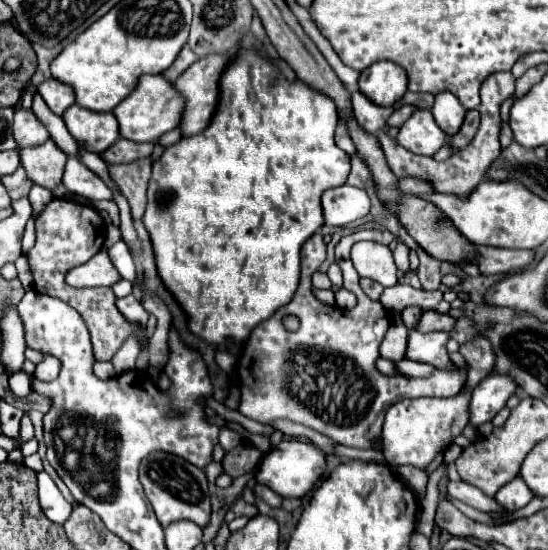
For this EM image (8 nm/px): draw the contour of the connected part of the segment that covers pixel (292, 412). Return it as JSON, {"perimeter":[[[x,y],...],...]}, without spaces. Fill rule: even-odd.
{"perimeter":[[[316,232],[304,246],[302,246],[302,278],[300,286],[292,298],[292,302],[284,308],[280,308],[272,318],[264,320],[260,326],[256,326],[250,334],[250,340],[246,342],[242,356],[238,360],[236,370],[240,370],[240,382],[242,382],[242,408],[245,416],[268,424],[278,418],[286,418],[292,422],[300,422],[304,426],[310,426],[332,440],[336,440],[342,446],[352,448],[372,448],[376,440],[382,434],[382,422],[388,412],[388,408],[402,398],[422,398],[422,396],[436,396],[436,398],[448,398],[458,394],[466,384],[466,370],[454,368],[444,370],[436,368],[434,374],[428,378],[402,378],[402,376],[384,376],[376,370],[374,362],[378,360],[378,346],[390,326],[390,316],[382,308],[379,301],[370,300],[358,288],[357,306],[352,312],[338,310],[334,306],[322,304],[312,294],[312,274],[320,268],[320,264],[326,260],[326,244],[320,232]],[[284,316],[296,316],[300,320],[300,328],[296,332],[288,332],[282,326]]]}

